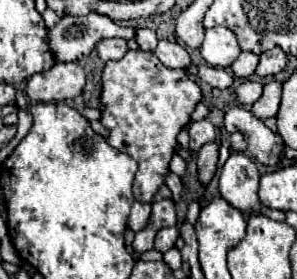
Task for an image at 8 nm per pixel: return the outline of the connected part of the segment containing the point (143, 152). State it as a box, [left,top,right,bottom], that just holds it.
[100,51,202,203]

